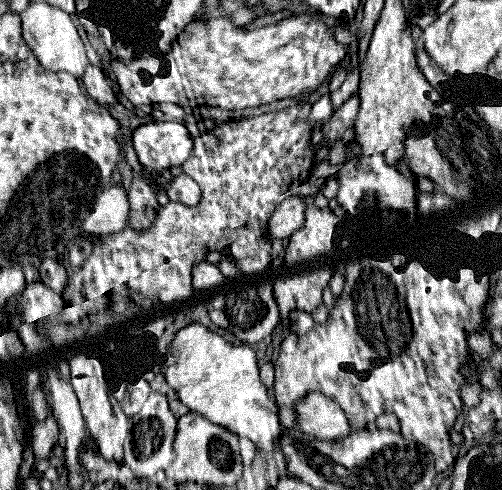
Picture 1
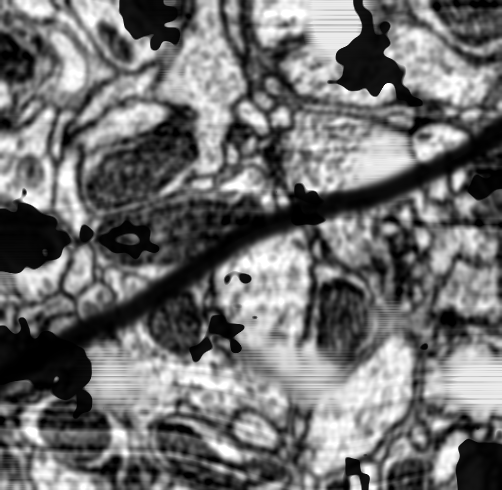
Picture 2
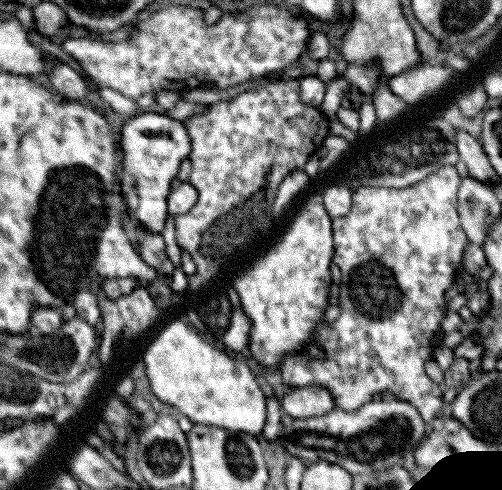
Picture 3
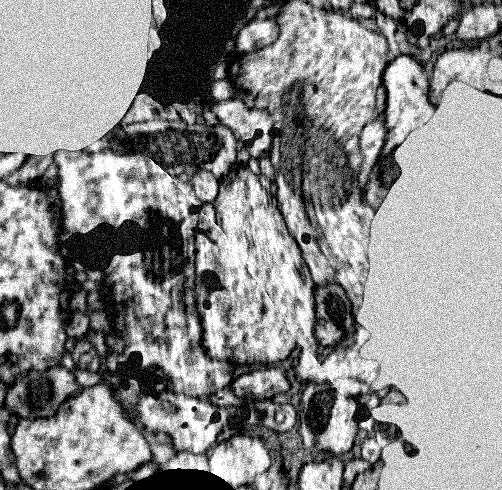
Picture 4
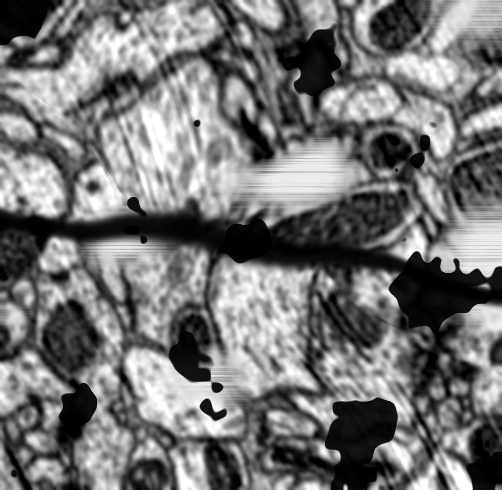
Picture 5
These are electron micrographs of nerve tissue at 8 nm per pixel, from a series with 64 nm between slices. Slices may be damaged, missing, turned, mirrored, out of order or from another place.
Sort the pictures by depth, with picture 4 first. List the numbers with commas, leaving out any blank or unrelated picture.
4, 5, 3, 2, 1

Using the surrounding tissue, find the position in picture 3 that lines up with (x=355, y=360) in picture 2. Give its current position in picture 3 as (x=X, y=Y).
(x=211, y=341)

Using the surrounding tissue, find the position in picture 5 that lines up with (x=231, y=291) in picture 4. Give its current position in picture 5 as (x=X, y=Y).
(x=275, y=336)

